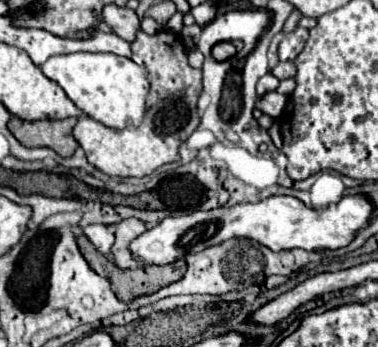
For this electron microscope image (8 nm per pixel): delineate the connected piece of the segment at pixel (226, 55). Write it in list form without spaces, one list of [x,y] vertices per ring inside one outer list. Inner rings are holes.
[[[218,43],[218,45],[214,45],[214,49],[212,49],[212,55],[214,55],[216,61],[226,61],[226,59],[230,59],[234,53],[236,53],[236,47],[234,47],[232,43]]]

